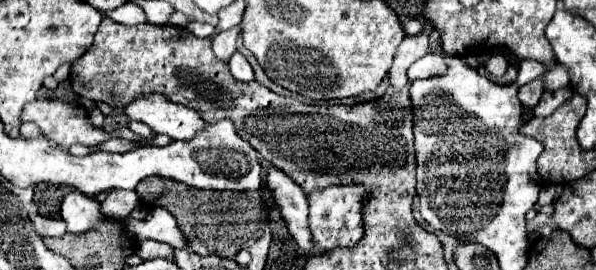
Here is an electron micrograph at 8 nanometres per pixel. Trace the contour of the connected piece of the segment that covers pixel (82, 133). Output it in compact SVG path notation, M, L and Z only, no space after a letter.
M35 100L35 102L29 102L23 106L23 112L21 112L21 122L33 122L37 124L39 132L63 146L63 148L69 148L73 144L85 144L85 146L97 146L99 142L105 142L109 138L123 138L129 141L139 140L139 138L146 142L145 138L139 137L128 127L119 128L111 133L101 130L101 128L95 128L89 120L89 112L81 106L81 102L61 102L61 100Z

